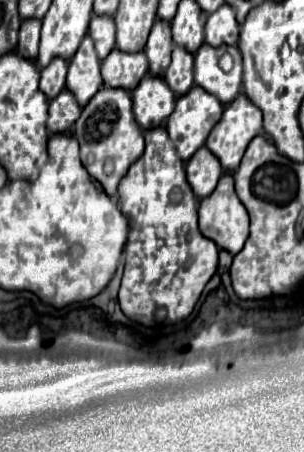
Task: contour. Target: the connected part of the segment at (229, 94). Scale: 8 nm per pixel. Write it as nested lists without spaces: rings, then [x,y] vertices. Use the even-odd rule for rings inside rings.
[[[203,44],[195,52],[195,84],[199,84],[209,94],[217,96],[221,104],[229,104],[241,90],[241,52],[237,46],[209,46]],[[223,52],[229,52],[233,56],[233,70],[223,72],[217,64],[219,56]]]

